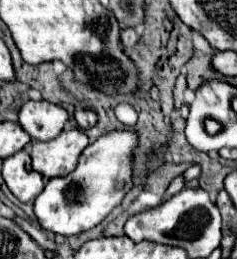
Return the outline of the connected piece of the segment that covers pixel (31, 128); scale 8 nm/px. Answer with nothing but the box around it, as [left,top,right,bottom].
[19,100,69,140]

